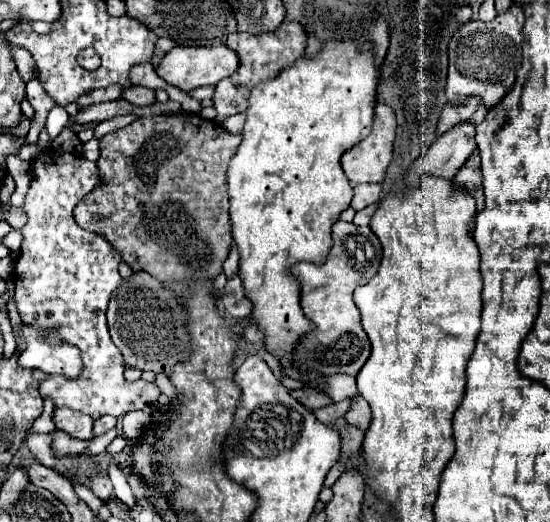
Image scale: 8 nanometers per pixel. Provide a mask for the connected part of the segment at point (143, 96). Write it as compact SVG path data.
M129 87L127 91L123 91L123 99L133 103L133 105L153 105L153 103L157 103L155 91L147 89L147 87Z

